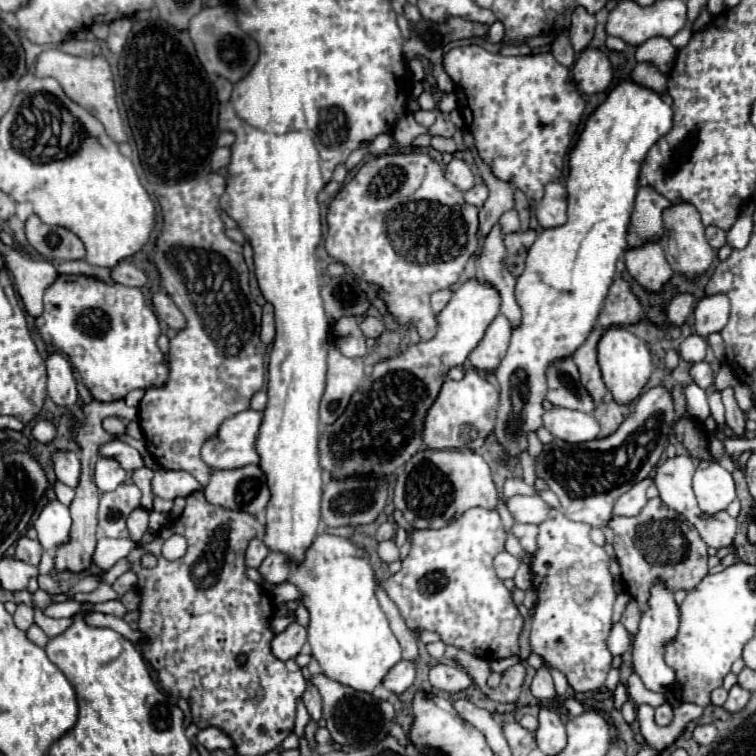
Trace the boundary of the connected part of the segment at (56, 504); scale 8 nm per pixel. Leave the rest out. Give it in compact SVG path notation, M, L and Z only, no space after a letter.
M52 501L42 509L34 527L44 551L56 551L56 547L62 547L70 541L70 509L64 507L60 501Z

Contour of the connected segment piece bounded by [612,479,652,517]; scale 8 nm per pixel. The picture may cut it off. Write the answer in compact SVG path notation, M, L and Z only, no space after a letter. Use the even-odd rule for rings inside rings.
M644 479L640 481L638 485L634 485L628 493L624 493L616 505L614 505L614 511L612 511L612 517L632 517L632 515L638 515L644 507L644 497L646 497L646 487L650 485L652 481L650 479Z

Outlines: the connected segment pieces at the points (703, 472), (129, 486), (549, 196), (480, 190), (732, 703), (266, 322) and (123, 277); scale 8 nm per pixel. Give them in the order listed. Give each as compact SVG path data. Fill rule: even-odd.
M700 461L694 473L694 495L704 515L716 515L724 511L736 499L732 473L716 461Z
M124 483L116 491L102 493L98 509L98 525L106 537L128 537L126 519L140 507L140 489L134 483Z
M548 183L542 201L536 205L536 219L542 229L566 223L566 187L562 183Z
M478 183L478 185L474 185L472 189L464 191L466 203L468 203L468 205L474 205L474 207L482 207L484 201L486 201L486 197L488 197L488 189L486 189L486 185L482 185L482 183Z
M734 685L730 689L730 693L728 693L728 701L724 703L724 709L730 711L730 713L740 711L750 701L750 695L752 695L750 691L744 691L740 685Z
M266 303L262 307L262 331L260 331L260 339L264 345L270 345L274 341L274 311L272 305Z
M118 263L114 269L112 269L112 277L116 283L120 285L126 285L126 287L144 287L148 283L148 275L144 269L132 265L132 263Z

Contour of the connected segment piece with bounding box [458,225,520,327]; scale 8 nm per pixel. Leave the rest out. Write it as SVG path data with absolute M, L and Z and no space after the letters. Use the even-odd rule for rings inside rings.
M494 225L492 231L484 237L482 253L467 262L458 281L463 284L468 279L476 277L480 283L488 283L490 287L494 287L502 299L500 313L510 321L512 327L520 327L520 305L516 303L514 297L516 279L502 265L504 257L506 249L502 243L502 231L498 225Z

